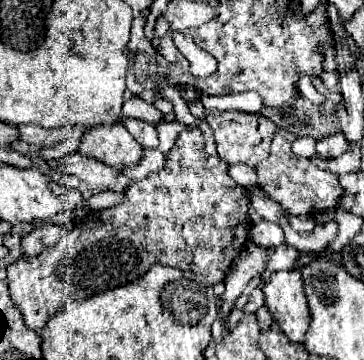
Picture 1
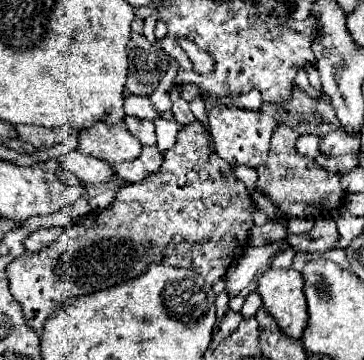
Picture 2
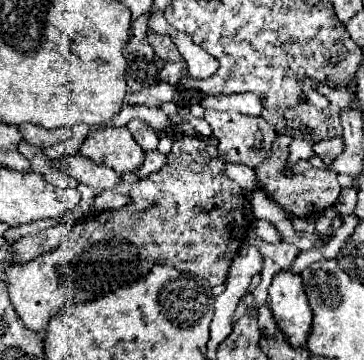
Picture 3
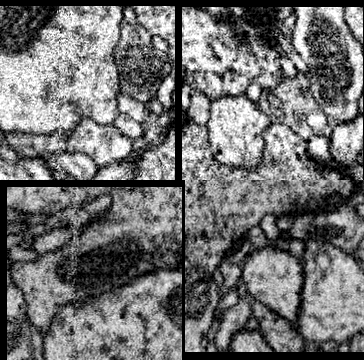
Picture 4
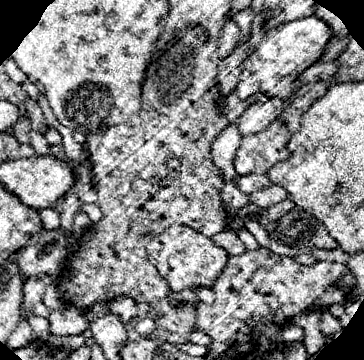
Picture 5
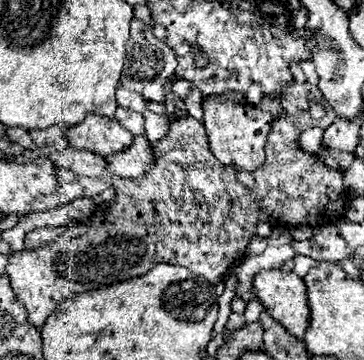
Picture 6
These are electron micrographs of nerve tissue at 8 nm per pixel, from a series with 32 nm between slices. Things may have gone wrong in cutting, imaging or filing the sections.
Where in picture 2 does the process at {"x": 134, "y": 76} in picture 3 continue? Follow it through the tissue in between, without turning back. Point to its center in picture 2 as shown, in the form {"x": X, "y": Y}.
{"x": 147, "y": 66}

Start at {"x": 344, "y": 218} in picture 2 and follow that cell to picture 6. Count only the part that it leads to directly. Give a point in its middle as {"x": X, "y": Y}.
{"x": 354, "y": 234}

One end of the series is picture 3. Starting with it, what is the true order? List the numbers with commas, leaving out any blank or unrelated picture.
3, 1, 2, 6, 5, 4

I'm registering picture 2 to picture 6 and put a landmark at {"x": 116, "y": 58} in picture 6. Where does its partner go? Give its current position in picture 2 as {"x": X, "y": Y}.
{"x": 119, "y": 59}

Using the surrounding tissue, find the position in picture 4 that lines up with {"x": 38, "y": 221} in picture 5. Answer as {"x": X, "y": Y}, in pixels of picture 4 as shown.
{"x": 309, "y": 255}

